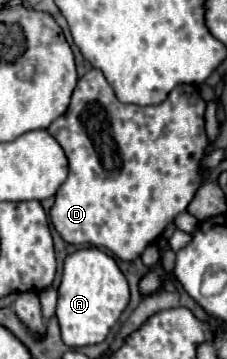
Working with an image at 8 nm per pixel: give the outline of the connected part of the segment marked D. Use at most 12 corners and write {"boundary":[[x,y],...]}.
{"boundary":[[100,69],[48,127],[72,245],[138,259],[200,189],[206,101],[120,103]]}

